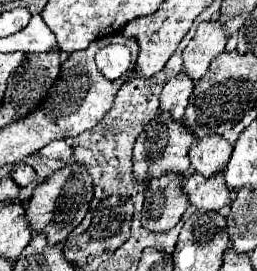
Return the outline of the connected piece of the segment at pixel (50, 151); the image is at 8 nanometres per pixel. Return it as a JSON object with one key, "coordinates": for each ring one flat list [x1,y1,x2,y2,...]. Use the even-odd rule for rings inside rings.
{"coordinates":[[54,140,54,142,50,142,48,146,44,146,40,152,42,152,44,158,64,160,64,162,72,160,72,156,74,156,74,152,72,152,72,148,66,144,66,140]]}

